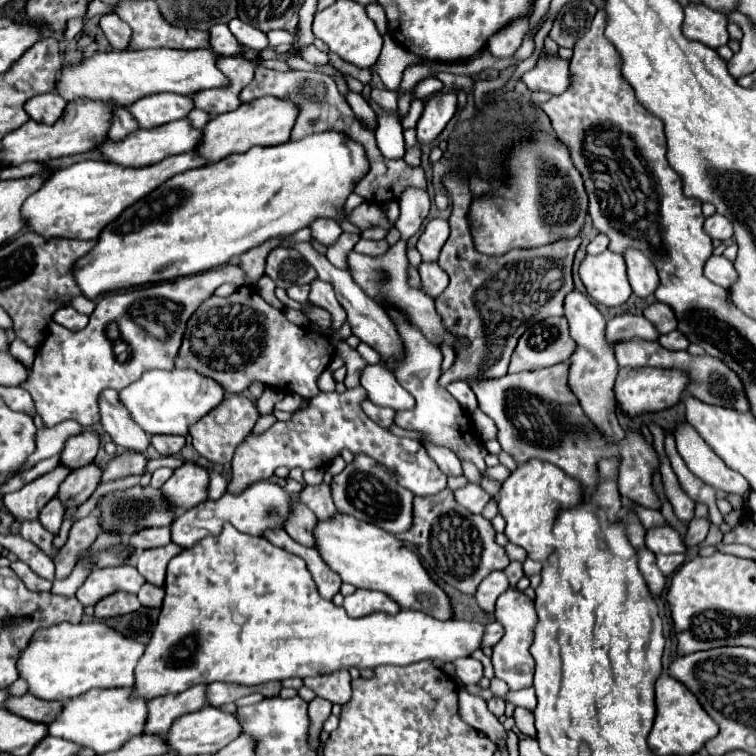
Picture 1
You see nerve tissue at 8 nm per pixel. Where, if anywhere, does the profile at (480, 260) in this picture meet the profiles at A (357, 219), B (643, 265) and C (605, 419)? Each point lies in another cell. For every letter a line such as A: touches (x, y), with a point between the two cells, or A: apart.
A: apart
B: apart
C: touches (564, 299)

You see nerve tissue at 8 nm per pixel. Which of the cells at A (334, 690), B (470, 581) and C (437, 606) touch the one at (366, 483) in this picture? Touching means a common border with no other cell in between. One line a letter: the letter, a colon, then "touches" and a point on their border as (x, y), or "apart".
A: apart
B: touches (412, 518)
C: touches (367, 522)

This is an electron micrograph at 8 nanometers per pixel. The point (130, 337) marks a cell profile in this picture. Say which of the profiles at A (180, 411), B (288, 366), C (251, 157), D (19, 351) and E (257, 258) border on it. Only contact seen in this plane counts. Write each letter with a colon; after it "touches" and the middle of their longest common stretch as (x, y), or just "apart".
A: touches (143, 373)
B: touches (185, 327)
C: touches (161, 282)
D: touches (33, 360)
E: touches (243, 274)

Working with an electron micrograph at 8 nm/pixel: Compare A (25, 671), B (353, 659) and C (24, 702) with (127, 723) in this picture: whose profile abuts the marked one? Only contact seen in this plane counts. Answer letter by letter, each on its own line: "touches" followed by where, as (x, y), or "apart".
A: touches (98, 687)
B: touches (138, 696)
C: touches (57, 716)

